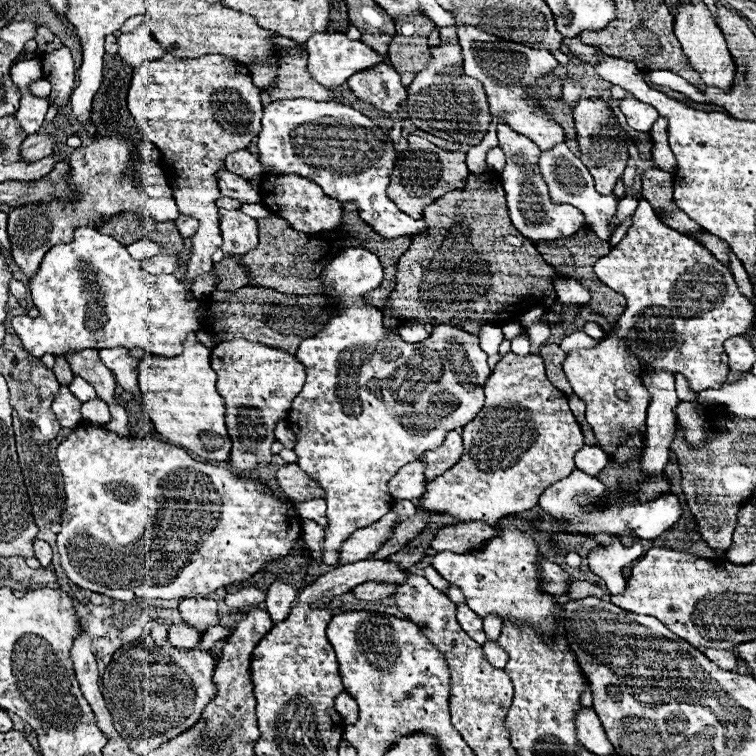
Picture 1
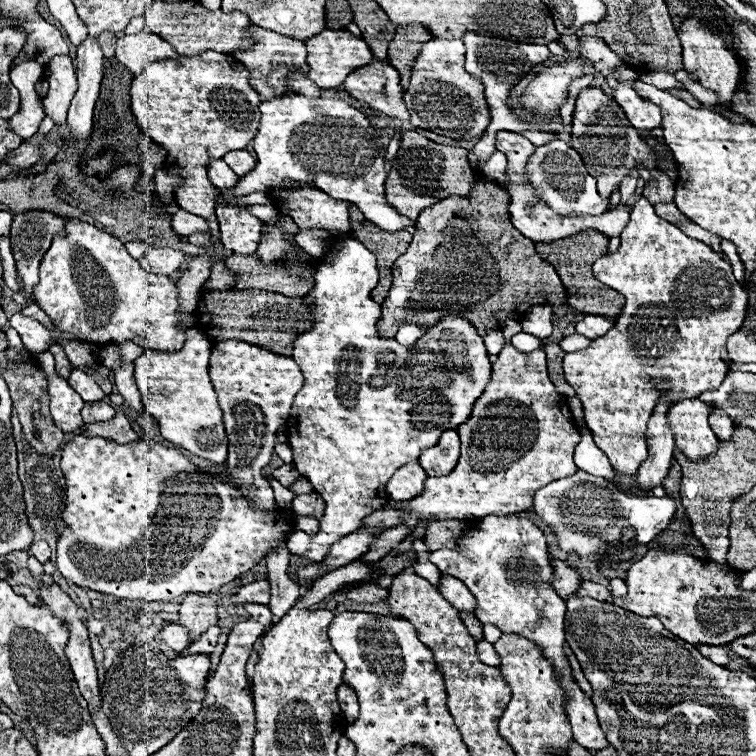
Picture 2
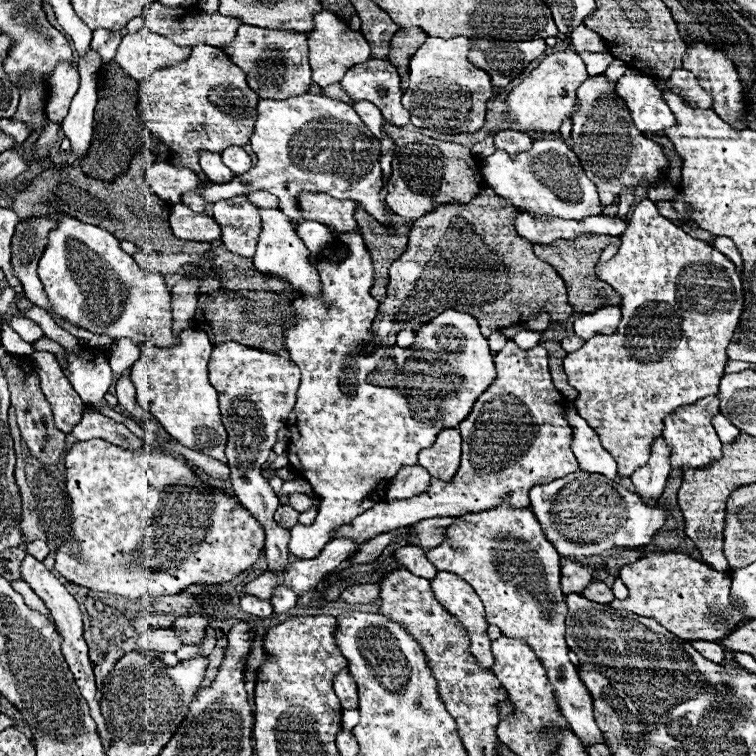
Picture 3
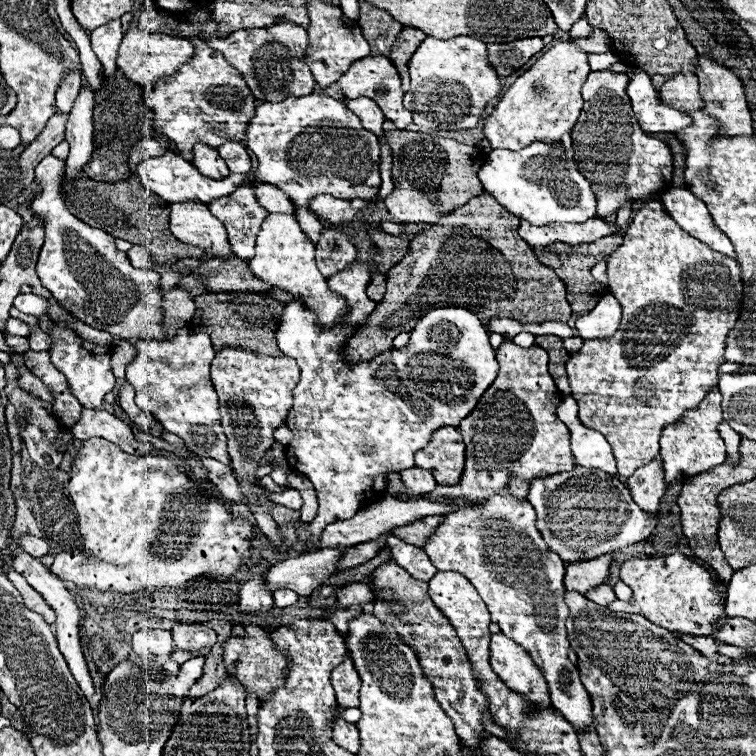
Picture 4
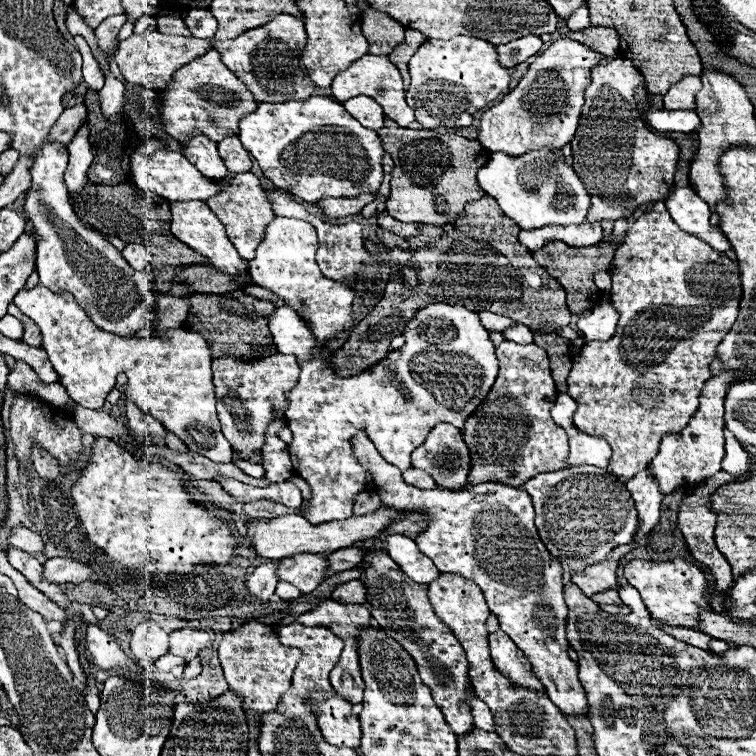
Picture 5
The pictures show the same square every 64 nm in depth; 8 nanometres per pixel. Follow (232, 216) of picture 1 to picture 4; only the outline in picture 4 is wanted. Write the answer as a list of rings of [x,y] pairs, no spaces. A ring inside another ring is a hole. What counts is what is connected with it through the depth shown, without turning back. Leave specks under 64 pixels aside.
[[[244,184],[232,196],[224,196],[208,204],[210,212],[224,224],[232,252],[246,260],[254,256],[256,236],[262,220],[266,218],[266,210],[256,202],[254,190],[254,184]]]

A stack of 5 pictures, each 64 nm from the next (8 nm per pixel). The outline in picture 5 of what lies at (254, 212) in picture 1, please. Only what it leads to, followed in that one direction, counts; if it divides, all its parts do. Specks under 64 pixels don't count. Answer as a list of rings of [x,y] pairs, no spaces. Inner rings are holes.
[[[276,216],[266,228],[262,244],[256,248],[256,258],[248,262],[248,270],[254,284],[276,292],[288,306],[300,310],[300,316],[308,320],[308,326],[312,326],[316,338],[326,342],[352,326],[354,292],[320,274],[314,260],[316,240],[316,230],[308,222]]]

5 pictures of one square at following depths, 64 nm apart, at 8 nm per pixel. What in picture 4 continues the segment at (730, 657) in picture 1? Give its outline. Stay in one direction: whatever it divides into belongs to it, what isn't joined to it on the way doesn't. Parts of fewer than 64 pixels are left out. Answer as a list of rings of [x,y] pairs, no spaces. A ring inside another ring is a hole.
[[[680,636],[686,644],[694,646],[700,654],[704,654],[710,660],[718,658],[718,644],[714,638],[702,638],[702,636]]]

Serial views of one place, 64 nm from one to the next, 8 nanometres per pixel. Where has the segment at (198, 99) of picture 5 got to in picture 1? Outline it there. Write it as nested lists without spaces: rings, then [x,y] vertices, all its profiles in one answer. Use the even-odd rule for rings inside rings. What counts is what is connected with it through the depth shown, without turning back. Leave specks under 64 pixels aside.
[[[164,54],[162,58],[148,60],[142,66],[134,68],[134,76],[128,88],[128,108],[136,118],[142,134],[150,138],[156,144],[156,148],[162,152],[162,168],[170,178],[178,210],[184,216],[200,220],[200,228],[192,236],[194,250],[188,260],[186,282],[184,282],[190,288],[192,280],[212,270],[214,266],[212,254],[222,244],[220,226],[218,226],[218,206],[216,206],[216,200],[220,198],[218,172],[222,170],[228,152],[234,152],[236,148],[248,148],[250,142],[260,134],[262,128],[260,88],[252,84],[250,72],[244,66],[220,54],[210,54],[200,58],[178,58],[172,54]]]

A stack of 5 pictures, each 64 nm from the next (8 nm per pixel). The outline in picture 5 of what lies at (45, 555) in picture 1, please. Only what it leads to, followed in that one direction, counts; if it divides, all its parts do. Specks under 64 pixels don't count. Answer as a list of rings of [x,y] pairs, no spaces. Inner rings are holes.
[[[14,528],[8,542],[10,542],[10,546],[20,548],[20,550],[24,550],[28,554],[34,554],[34,556],[44,550],[42,538],[38,534],[34,534],[34,532],[26,530],[26,528]]]

